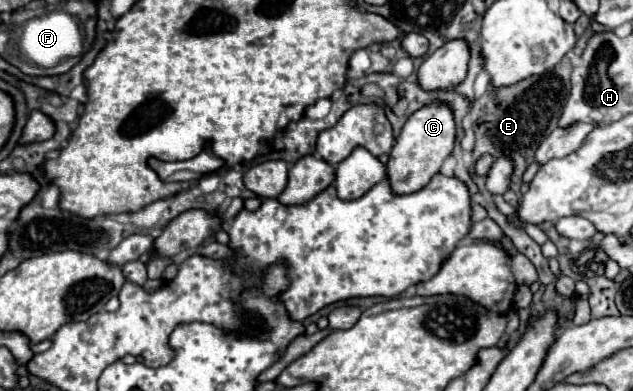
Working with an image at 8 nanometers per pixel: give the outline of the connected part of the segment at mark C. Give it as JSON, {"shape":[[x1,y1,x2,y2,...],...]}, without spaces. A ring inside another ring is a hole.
{"shape":[[431,102,423,106,421,110,413,112,409,120,405,122,397,144,393,146,387,162,387,178,391,182,393,192,397,194,411,194,421,190,423,186,429,184,433,174,439,172,443,160,451,154,453,144,455,144,455,114,449,104,445,102]]}

